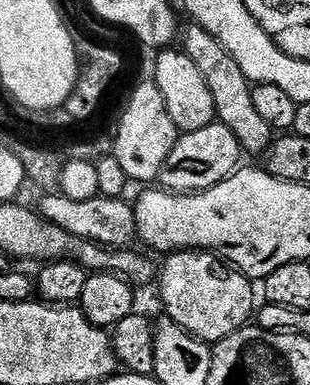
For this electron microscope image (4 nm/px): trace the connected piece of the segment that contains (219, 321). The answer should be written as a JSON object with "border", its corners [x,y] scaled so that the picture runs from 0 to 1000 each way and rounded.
{"border":[[[571,649],[510,706],[516,779],[529,787],[526,818],[587,847],[642,883],[690,899],[706,883],[742,878],[768,855],[816,829],[826,779],[813,771],[816,730],[732,675],[713,675],[690,655]]]}

